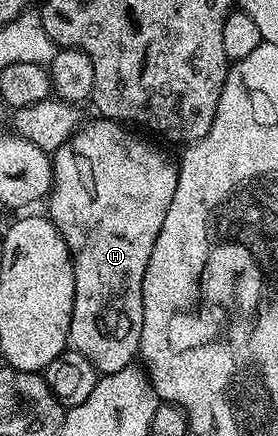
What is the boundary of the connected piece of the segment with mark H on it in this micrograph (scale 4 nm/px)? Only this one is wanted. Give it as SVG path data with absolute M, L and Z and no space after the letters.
M94 118L94 121L83 123L78 131L70 137L66 145L53 153L54 187L51 188L48 197L48 215L54 225L60 230L64 242L68 246L74 258L74 309L70 315L70 330L68 344L73 351L80 353L99 374L115 372L131 367L139 355L140 330L144 322L144 306L142 305L142 283L148 266L148 258L152 254L152 246L156 246L156 238L160 234L160 226L164 226L164 214L168 214L168 206L172 206L172 194L176 194L176 182L178 181L178 168L158 148L153 148L146 140L125 132L123 125L116 120Z

